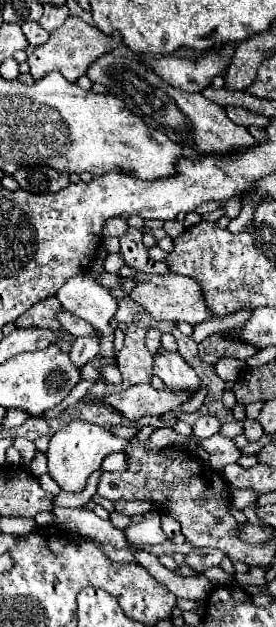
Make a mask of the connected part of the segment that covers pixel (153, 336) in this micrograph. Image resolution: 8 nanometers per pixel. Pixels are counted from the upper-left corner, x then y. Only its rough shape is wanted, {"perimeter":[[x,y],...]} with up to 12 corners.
{"perimeter":[[156,327],[146,331],[146,347],[154,353],[160,347],[162,333]]}

